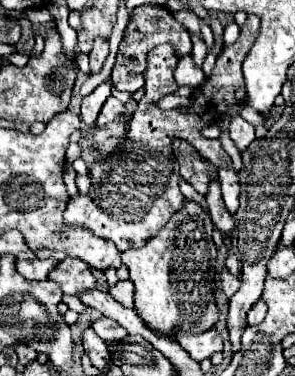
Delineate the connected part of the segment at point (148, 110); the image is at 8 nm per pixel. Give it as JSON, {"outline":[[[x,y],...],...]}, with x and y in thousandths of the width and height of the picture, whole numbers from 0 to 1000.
{"outline":[[[837,43],[837,59],[817,69],[817,90],[810,90],[810,106],[783,122],[763,122],[749,133],[749,144],[736,149],[736,165],[729,165],[729,181],[715,186],[715,202],[702,202],[695,223],[681,223],[668,234],[668,271],[654,271],[654,255],[647,255],[647,282],[634,282],[634,293],[546,293],[539,287],[539,266],[566,250],[593,250],[600,245],[600,218],[586,207],[586,191],[593,191],[593,176],[600,176],[600,133],[580,122],[580,117],[546,117],[532,122],[525,133],[512,133],[498,144],[498,186],[492,186],[492,255],[471,266],[437,330],[431,330],[431,356],[424,356],[424,372],[403,383],[403,394],[363,415],[356,426],[342,431],[315,431],[302,441],[302,473],[308,473],[308,500],[302,500],[302,516],[281,521],[281,516],[261,516],[254,527],[234,532],[227,543],[227,559],[220,559],[220,590],[241,596],[241,601],[288,601],[295,612],[308,612],[315,622],[342,628],[342,633],[363,633],[376,644],[390,644],[390,654],[424,670],[424,665],[444,665],[444,660],[478,660],[512,628],[525,628],[559,596],[566,585],[607,564],[627,543],[627,521],[614,516],[607,505],[607,484],[614,484],[614,463],[607,463],[607,441],[600,441],[600,426],[593,426],[593,410],[586,410],[586,372],[593,367],[620,367],[634,378],[647,378],[675,410],[722,431],[736,447],[776,447],[783,436],[783,420],[776,410],[756,399],[749,378],[742,372],[702,372],[681,362],[681,346],[702,340],[708,330],[749,319],[763,303],[769,303],[769,282],[776,277],[817,277],[837,255],[831,245],[831,218],[824,218],[824,197],[817,197],[817,165],[831,154],[831,144],[844,138],[844,128],[858,122],[851,112],[871,101],[878,90],[878,48],[871,43]]]}

